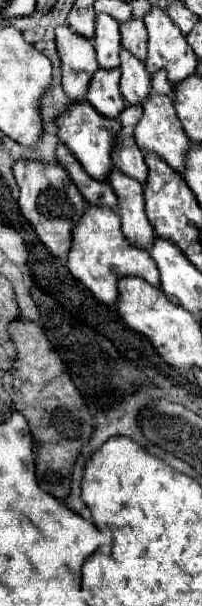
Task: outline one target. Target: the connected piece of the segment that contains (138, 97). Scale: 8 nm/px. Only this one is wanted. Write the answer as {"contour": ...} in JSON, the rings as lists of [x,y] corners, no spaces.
{"contour":[[[121,49],[121,83],[119,91],[127,103],[143,103],[151,87],[151,77],[145,63],[133,57],[127,49]]]}

